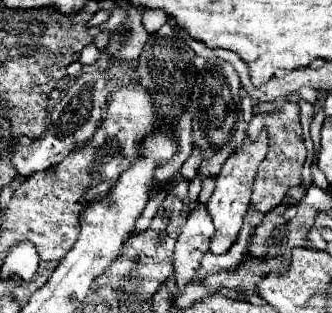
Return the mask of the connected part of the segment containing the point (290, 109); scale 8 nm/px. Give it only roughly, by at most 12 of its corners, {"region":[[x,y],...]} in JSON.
{"region":[[300,107],[262,115],[268,153],[252,209],[268,213],[300,185],[306,159]]}

